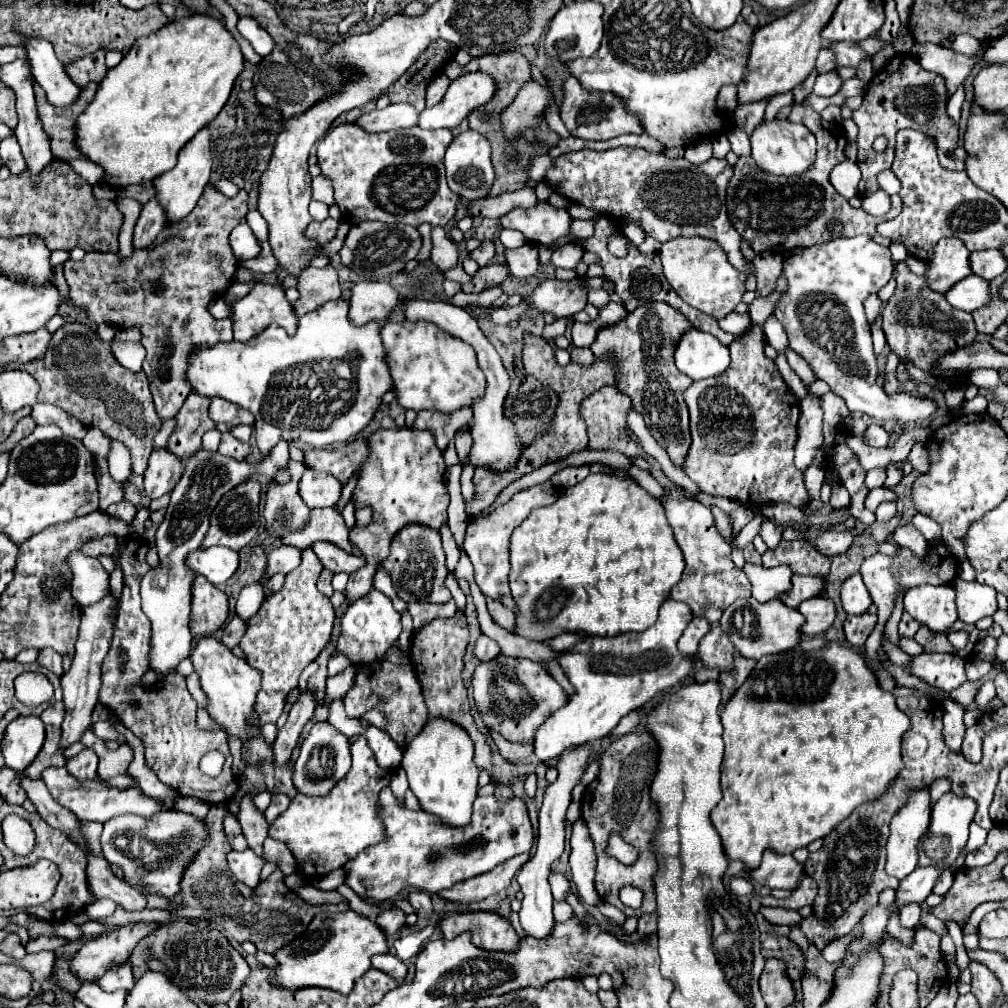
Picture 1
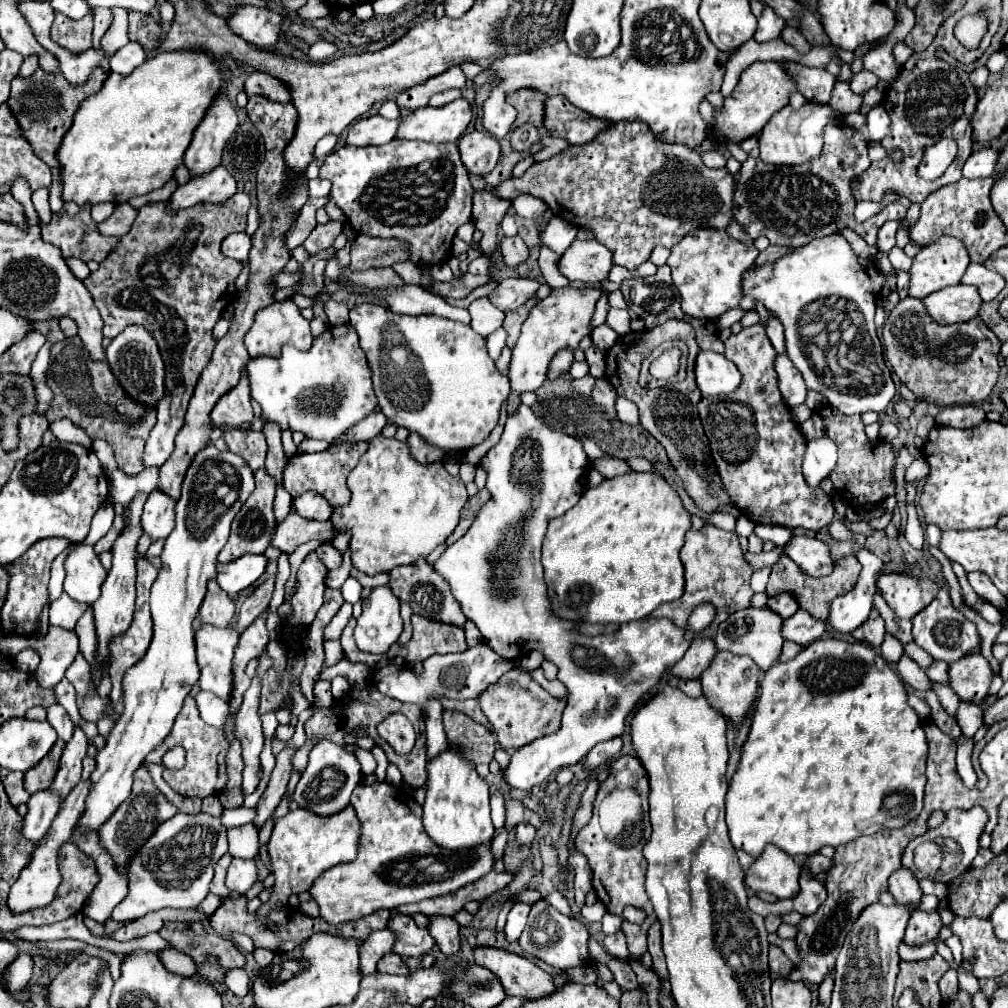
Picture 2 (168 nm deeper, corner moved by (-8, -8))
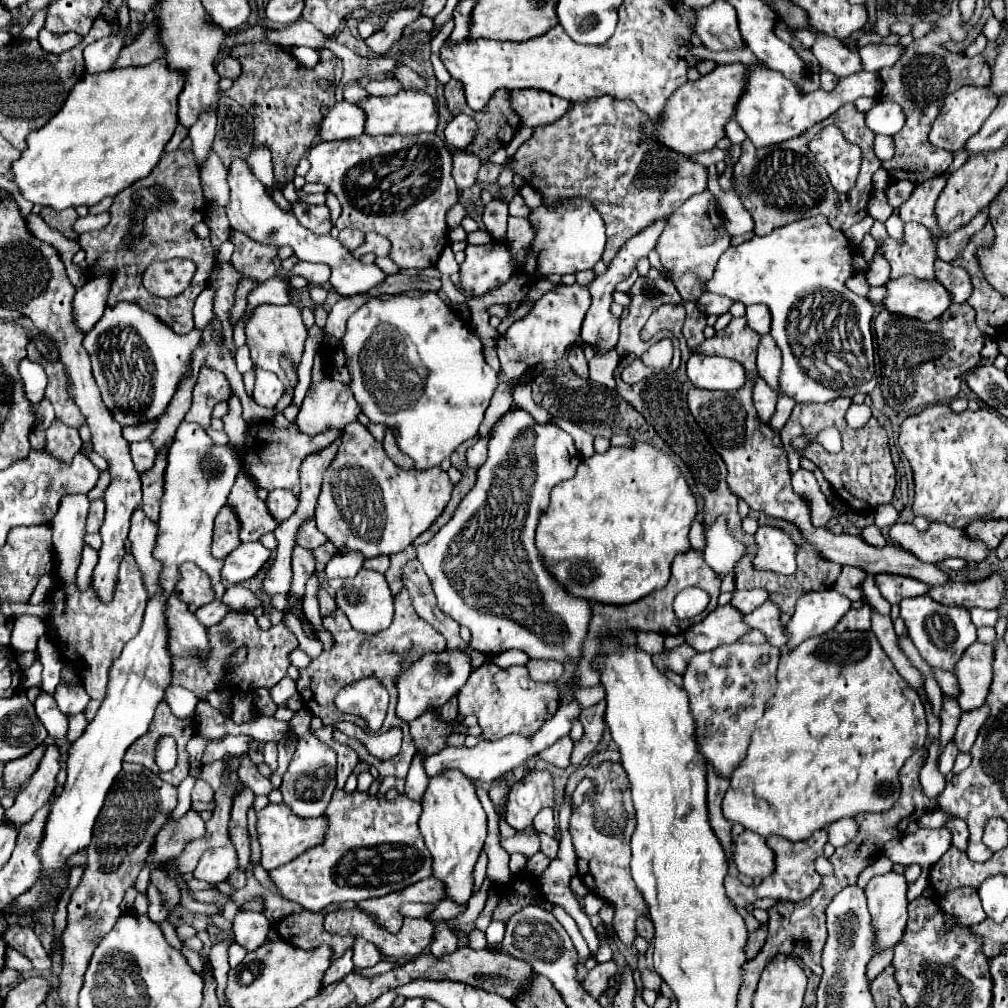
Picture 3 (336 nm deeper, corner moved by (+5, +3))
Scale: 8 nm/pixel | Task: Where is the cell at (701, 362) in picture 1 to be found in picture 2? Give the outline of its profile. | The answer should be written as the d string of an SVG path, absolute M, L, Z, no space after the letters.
M698 353L696 357L696 383L702 397L726 395L740 387L742 375L732 361L716 353Z

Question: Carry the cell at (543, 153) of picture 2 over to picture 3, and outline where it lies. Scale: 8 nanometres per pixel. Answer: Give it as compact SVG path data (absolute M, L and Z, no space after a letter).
M521 126L521 130L515 134L515 138L513 138L513 140L507 144L507 148L505 148L505 150L507 150L507 154L509 154L509 158L511 158L511 154L513 154L513 152L523 144L523 142L527 142L527 140L531 138L531 132L533 132L531 128Z

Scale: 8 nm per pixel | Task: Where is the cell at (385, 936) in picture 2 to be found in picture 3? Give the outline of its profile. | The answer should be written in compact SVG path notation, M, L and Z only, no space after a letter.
M351 948L341 956L337 958L331 968L325 972L325 978L323 978L323 986L327 984L333 984L333 982L339 982L343 976L347 976L349 972L353 972L353 958L351 958Z

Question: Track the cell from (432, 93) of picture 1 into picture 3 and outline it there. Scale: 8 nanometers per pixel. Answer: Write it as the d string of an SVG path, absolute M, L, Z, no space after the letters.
M399 66L397 68L397 80L403 84L403 88L407 90L425 90L427 88L427 82L425 78L421 78L415 70L411 70L409 66Z

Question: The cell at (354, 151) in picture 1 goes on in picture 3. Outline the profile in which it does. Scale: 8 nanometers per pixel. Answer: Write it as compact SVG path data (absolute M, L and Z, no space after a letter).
M361 134L361 136L357 136L357 138L347 138L347 140L335 140L335 142L319 142L319 144L315 144L311 150L309 150L309 156L307 156L307 160L311 162L311 170L307 172L307 176L305 176L305 180L307 182L323 182L327 188L329 188L329 192L333 192L337 198L339 198L339 202L341 202L341 206L343 206L343 214L339 216L339 220L337 220L337 228L339 230L343 230L343 228L357 228L357 230L361 230L361 232L377 232L377 234L381 234L381 236L385 236L389 242L391 242L391 254L389 254L389 258L399 266L399 268L431 268L431 266L435 266L437 264L437 260L439 260L439 254L441 254L441 250L445 248L445 244L447 244L447 222L445 222L445 214L447 214L447 210L459 200L459 190L457 190L457 186L455 186L455 180L453 180L453 176L451 176L451 152L449 152L449 148L447 148L447 144L437 136L437 134L417 134L417 136L399 136L399 134L383 134L383 136L369 136L369 134Z

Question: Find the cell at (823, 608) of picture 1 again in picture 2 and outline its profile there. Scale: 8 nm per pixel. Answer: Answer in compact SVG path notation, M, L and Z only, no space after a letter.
M798 609L792 617L784 619L780 633L788 641L808 647L810 643L822 637L824 629L826 629L826 621L814 621L810 613L804 613L804 609Z

